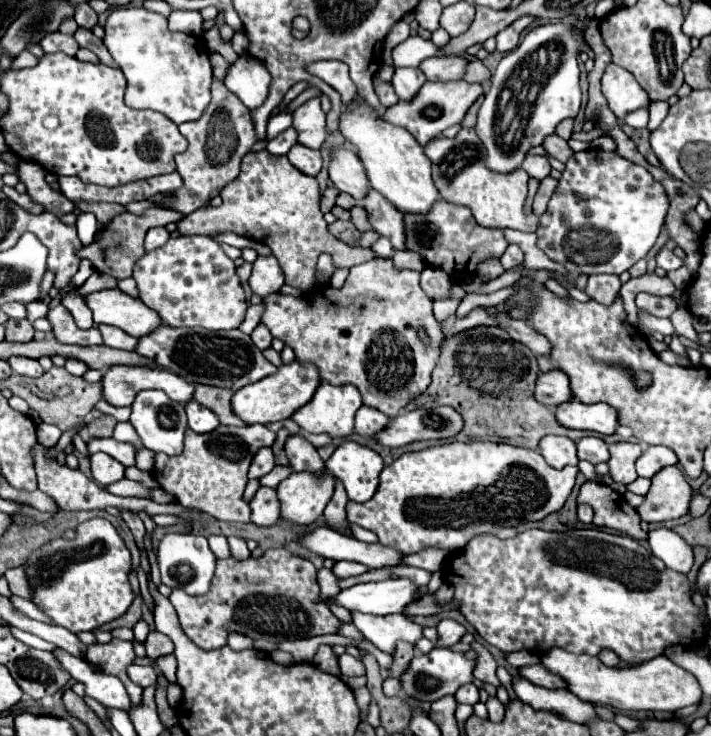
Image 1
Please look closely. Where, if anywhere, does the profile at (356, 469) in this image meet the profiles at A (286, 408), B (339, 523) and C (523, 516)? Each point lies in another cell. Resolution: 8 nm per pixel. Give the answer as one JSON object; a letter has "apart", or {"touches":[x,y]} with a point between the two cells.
{"A":"apart","B":{"touches":[343,487]},"C":{"touches":[375,491]}}

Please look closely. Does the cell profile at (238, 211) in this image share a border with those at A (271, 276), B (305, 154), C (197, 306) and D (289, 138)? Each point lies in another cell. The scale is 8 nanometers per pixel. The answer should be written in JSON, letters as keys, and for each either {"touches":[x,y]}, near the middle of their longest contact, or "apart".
{"A":{"touches":[280,267]},"B":{"touches":[299,170]},"C":{"touches":[196,234]},"D":{"touches":[274,154]}}

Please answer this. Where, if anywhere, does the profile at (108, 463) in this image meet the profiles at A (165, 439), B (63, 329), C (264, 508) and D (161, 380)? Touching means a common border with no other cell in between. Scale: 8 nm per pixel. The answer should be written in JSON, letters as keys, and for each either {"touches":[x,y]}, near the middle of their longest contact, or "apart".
{"A":"apart","B":"apart","C":"apart","D":"apart"}

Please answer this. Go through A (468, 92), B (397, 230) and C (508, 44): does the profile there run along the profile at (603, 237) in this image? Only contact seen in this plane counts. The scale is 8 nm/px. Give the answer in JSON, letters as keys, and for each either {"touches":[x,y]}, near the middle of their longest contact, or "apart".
{"A":"apart","B":"apart","C":"apart"}

